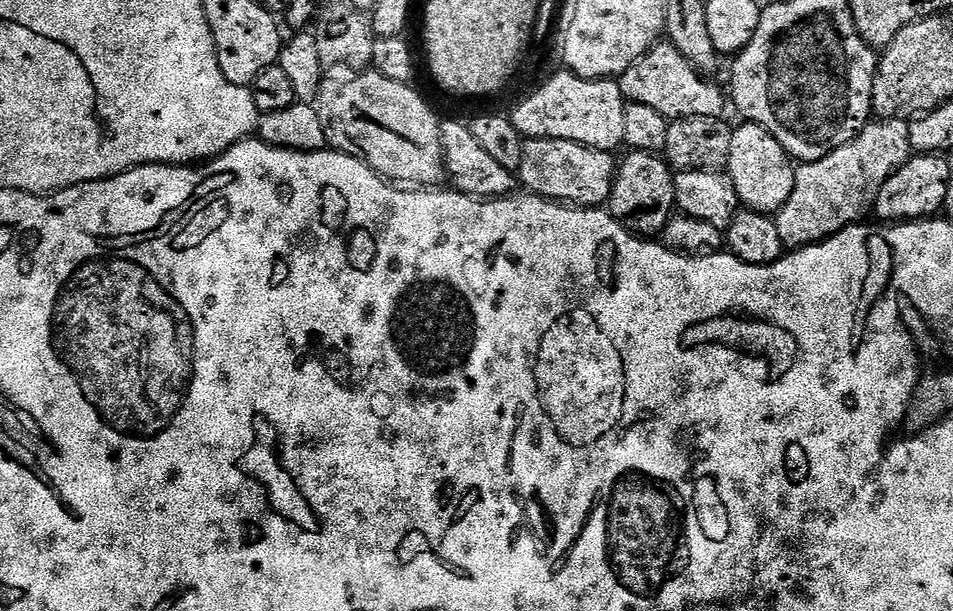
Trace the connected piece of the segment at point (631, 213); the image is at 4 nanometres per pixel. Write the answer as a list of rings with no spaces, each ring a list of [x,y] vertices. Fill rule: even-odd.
[[[629,151],[625,160],[621,159],[616,165],[616,177],[612,183],[612,193],[606,205],[606,211],[611,214],[615,220],[619,220],[625,228],[634,236],[641,238],[656,238],[663,233],[668,221],[674,215],[676,208],[676,191],[674,182],[676,177],[673,169],[667,160],[661,158],[654,152],[634,152]]]

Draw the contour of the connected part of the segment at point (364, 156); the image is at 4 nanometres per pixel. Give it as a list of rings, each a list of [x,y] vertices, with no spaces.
[[[364,70],[345,84],[321,83],[320,93],[314,105],[318,118],[322,118],[322,130],[328,139],[327,147],[347,152],[364,161],[377,176],[388,182],[403,182],[408,186],[436,186],[442,180],[444,156],[440,152],[440,125],[432,108],[407,83],[386,78],[375,70]]]

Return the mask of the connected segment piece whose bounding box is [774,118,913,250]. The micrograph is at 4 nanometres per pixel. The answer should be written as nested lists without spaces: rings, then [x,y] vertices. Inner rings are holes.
[[[904,118],[873,119],[854,139],[846,142],[846,146],[826,154],[826,158],[809,160],[796,168],[794,194],[790,194],[786,206],[782,206],[774,216],[785,249],[795,250],[804,248],[808,244],[818,244],[838,234],[843,228],[849,228],[851,224],[861,223],[865,219],[863,216],[873,211],[883,184],[913,155],[908,125],[909,121]]]

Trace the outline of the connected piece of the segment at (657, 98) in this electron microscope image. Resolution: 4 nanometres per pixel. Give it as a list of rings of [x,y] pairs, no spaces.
[[[658,42],[630,70],[618,77],[618,83],[625,101],[658,110],[669,122],[686,118],[723,117],[726,92],[711,84],[707,75],[696,71],[684,55],[671,42]]]

